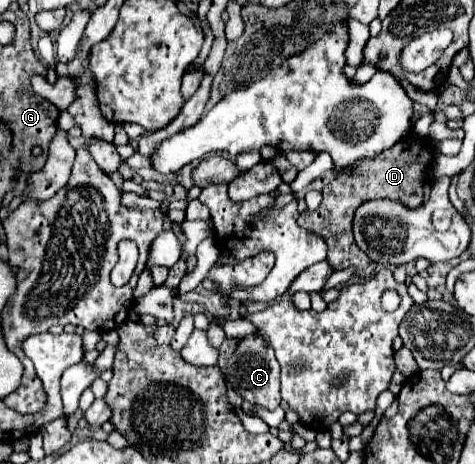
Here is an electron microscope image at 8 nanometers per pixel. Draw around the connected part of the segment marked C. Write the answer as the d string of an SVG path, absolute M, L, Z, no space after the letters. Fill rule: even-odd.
M258 335L244 337L232 357L228 359L228 373L232 373L232 385L234 389L250 403L262 405L266 409L276 409L282 401L280 397L280 365L274 357L274 351L266 347L264 339Z

